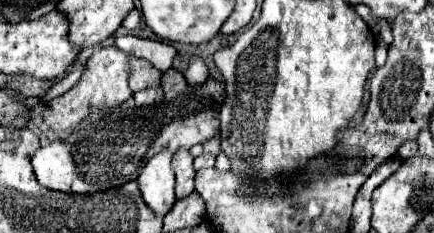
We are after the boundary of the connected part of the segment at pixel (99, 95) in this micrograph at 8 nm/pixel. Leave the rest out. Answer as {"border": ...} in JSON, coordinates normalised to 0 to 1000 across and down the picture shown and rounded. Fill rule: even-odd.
{"border":[[[251,197],[251,206],[233,206],[219,215],[214,240],[200,258],[196,275],[196,309],[182,335],[182,352],[150,395],[145,412],[131,412],[122,429],[108,438],[99,506],[108,524],[108,541],[127,567],[154,567],[168,558],[191,506],[200,506],[214,472],[233,472],[233,464],[260,464],[260,455],[279,455],[302,421],[302,378],[297,378],[297,232],[288,232],[283,215],[274,215],[270,197]]]}

